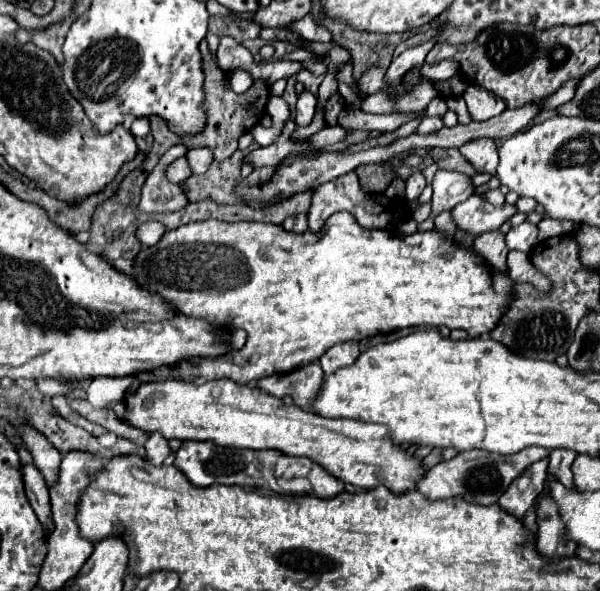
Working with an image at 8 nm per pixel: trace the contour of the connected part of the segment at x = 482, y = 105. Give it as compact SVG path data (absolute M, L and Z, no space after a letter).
M470 85L462 97L464 97L474 121L484 121L484 119L496 117L506 109L506 103L502 99L498 99L496 95L488 93L476 85Z

